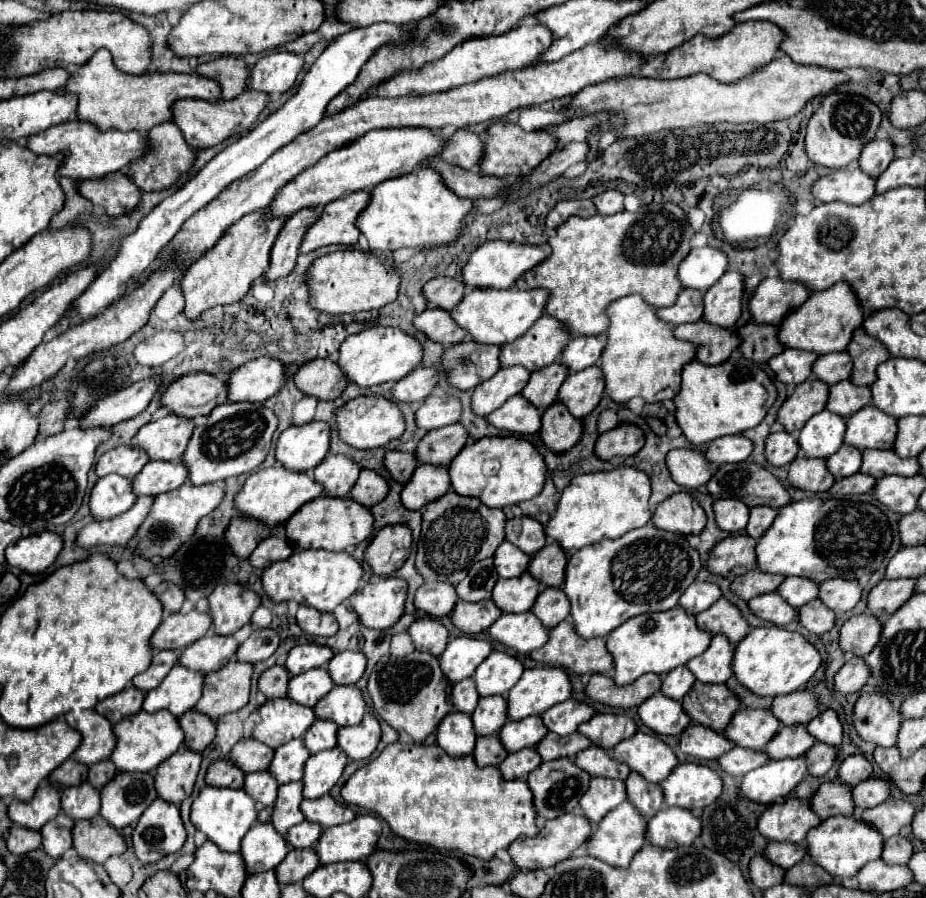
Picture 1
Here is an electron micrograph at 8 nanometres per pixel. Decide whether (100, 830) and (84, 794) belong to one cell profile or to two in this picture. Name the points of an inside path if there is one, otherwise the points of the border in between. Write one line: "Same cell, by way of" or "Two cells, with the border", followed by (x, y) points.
Two cells, with the border (76, 822), (80, 820), (92, 819), (93, 817), (96, 817), (98, 814), (100, 814)

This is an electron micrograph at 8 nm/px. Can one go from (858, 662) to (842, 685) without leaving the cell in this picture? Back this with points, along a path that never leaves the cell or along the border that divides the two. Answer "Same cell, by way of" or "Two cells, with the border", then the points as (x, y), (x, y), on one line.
Same cell, by way of (853, 680)

